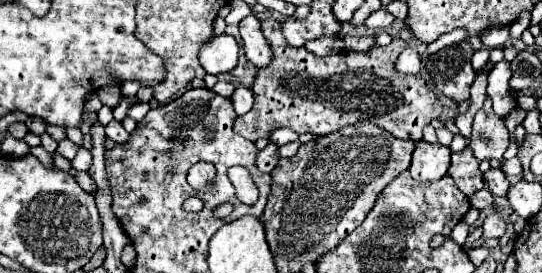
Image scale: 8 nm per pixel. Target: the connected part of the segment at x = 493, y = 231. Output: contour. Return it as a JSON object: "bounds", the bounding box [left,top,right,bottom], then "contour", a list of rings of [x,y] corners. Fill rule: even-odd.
{"bounds":[482,213,506,241],"contour":[[[494,213],[494,215],[488,215],[486,219],[484,219],[484,223],[482,223],[482,227],[484,227],[484,235],[482,235],[482,241],[488,237],[502,237],[504,235],[504,231],[506,231],[506,223],[504,223],[504,219],[498,215],[498,213]]]}

